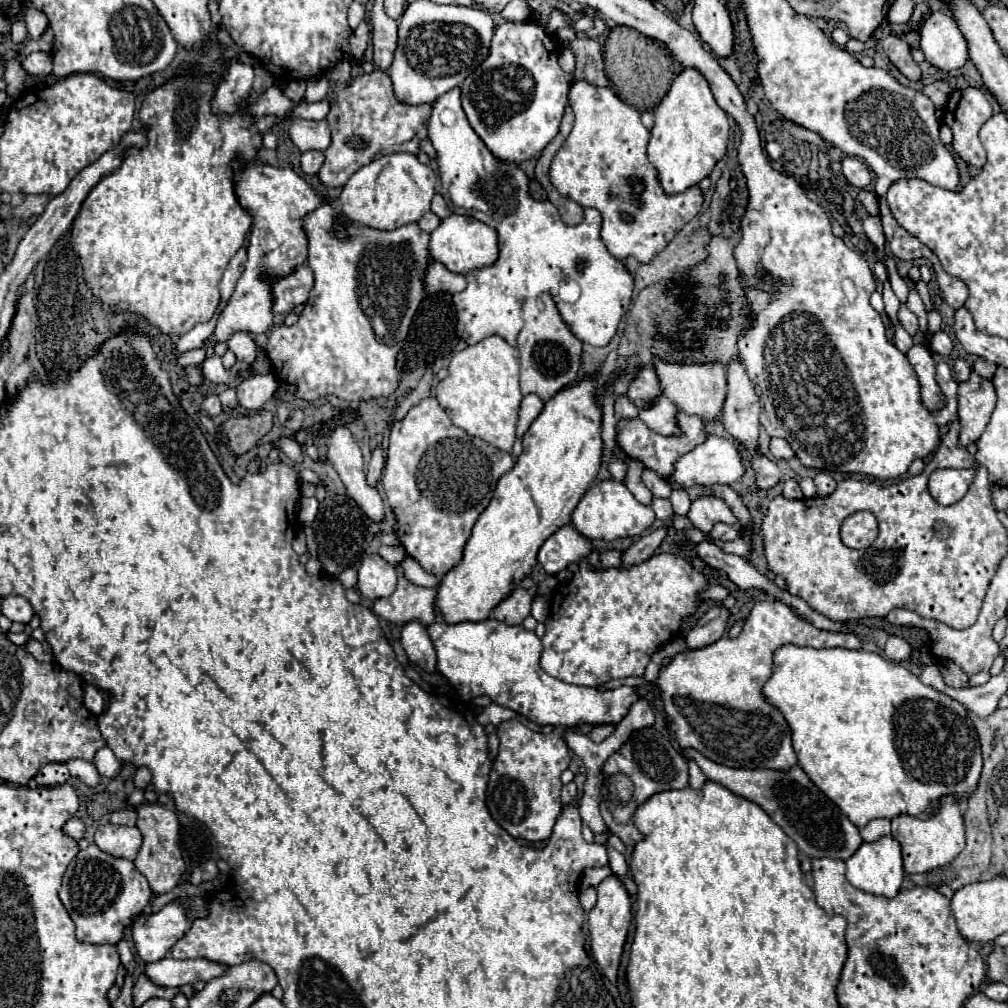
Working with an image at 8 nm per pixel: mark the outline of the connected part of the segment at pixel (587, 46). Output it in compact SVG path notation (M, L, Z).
M576 38L570 42L576 56L576 68L572 72L572 82L586 80L594 86L608 86L602 62L602 46L592 38Z

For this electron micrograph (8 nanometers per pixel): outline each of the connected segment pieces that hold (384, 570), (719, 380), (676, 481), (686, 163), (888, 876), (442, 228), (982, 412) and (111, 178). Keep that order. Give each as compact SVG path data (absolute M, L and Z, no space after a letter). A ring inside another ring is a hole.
M380 554L366 556L358 570L358 590L364 598L386 598L396 590L396 572Z
M656 362L656 374L660 378L662 394L682 412L698 416L704 422L712 422L722 416L726 400L726 370L722 364L662 364Z
M710 436L702 444L698 444L694 450L680 456L674 464L674 472L668 478L668 484L672 488L690 488L690 486L712 486L712 484L734 484L744 474L742 458L738 450L726 440Z
M694 68L682 70L654 110L654 128L648 144L648 160L656 168L664 192L680 194L708 178L716 162L726 154L728 138L728 116L716 104L706 78Z
M882 836L876 842L862 842L862 846L846 860L846 878L852 886L880 896L896 896L902 886L904 868L902 868L902 850L900 842L892 836Z
M450 214L430 234L430 254L434 256L436 262L444 264L450 272L466 274L468 270L478 268L478 266L488 266L488 264L492 264L498 258L496 232L490 226L486 226L484 222L476 220L476 218Z
M974 370L958 388L958 418L960 418L960 446L976 442L996 406L996 390L992 380L978 376Z
M178 74L174 80L152 90L142 108L140 118L148 128L148 146L144 150L128 150L122 166L104 176L86 196L78 216L72 222L70 248L82 262L82 278L92 294L108 308L110 314L132 312L146 318L164 334L186 334L198 322L208 322L220 304L220 278L230 258L244 246L252 218L236 202L232 186L232 170L238 166L234 158L258 156L262 132L276 122L264 118L256 126L244 126L240 118L216 118L208 110L216 86L208 78Z

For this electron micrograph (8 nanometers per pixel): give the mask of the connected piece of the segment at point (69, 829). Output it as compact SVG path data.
M70 818L66 824L64 824L64 834L66 836L70 836L72 840L80 840L80 838L84 838L84 822L80 820L80 818Z

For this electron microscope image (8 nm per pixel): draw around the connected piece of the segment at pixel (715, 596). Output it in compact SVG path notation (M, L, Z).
M714 584L712 588L708 588L706 592L702 592L702 594L700 594L700 598L716 600L716 602L722 602L726 596L728 596L728 590L726 590L724 586L718 586L718 584Z

